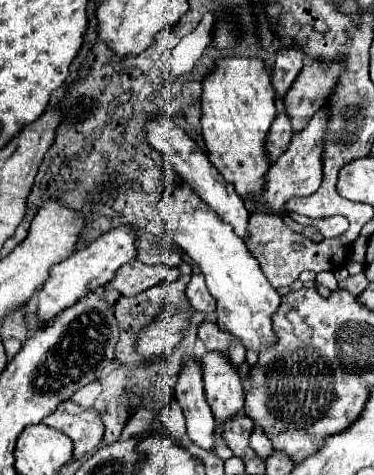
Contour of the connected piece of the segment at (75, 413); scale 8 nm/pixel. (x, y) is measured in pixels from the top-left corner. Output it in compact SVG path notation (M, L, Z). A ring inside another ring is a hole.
M63 401L43 423L65 433L73 441L73 459L81 459L103 439L101 415L95 409L83 409L71 401Z

